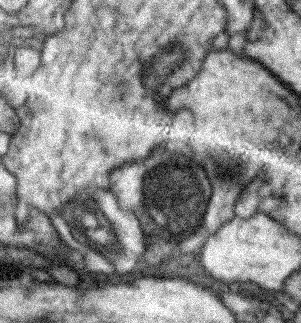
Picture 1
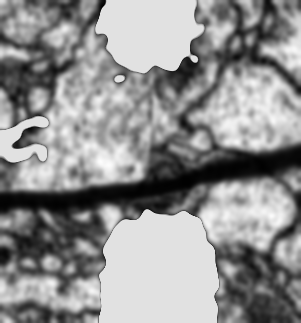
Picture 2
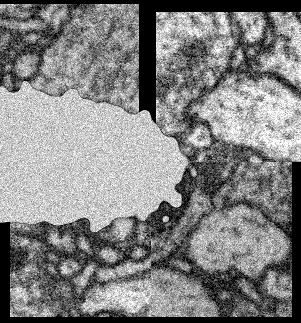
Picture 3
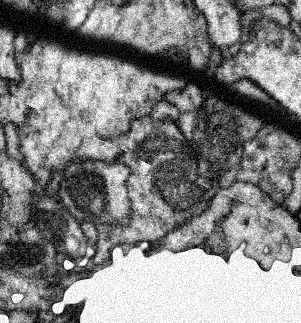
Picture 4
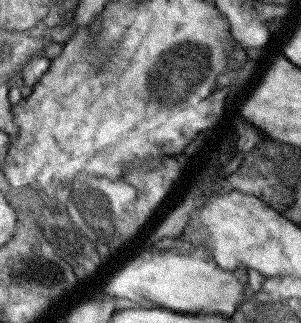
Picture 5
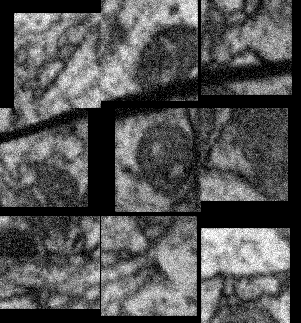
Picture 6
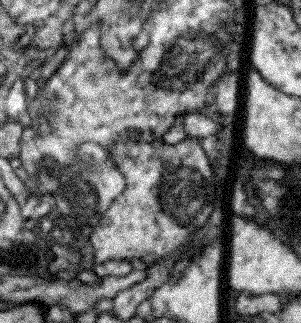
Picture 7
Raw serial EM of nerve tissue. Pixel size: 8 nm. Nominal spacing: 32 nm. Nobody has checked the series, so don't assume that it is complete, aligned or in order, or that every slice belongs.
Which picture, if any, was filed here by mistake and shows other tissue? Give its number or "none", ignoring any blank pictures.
none

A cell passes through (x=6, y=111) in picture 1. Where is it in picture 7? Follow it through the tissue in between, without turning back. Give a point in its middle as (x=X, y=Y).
(x=8, y=140)

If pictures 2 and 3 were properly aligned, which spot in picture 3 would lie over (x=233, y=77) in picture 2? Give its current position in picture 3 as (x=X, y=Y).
(x=233, y=83)

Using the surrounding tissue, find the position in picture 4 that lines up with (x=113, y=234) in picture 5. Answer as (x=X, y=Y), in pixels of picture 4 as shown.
(x=101, y=210)

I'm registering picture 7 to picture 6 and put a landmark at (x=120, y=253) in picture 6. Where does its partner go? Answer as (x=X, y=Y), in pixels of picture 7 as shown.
(x=134, y=262)

